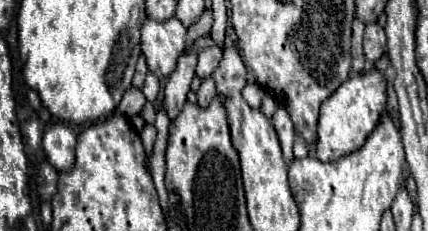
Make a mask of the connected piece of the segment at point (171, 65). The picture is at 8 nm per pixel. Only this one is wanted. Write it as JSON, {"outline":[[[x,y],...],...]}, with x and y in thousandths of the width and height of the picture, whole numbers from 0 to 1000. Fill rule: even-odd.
{"outline":[[[416,78],[388,95],[341,87],[332,104],[332,225],[350,312],[369,338],[397,329],[411,303],[411,260],[435,208],[435,121]]]}

